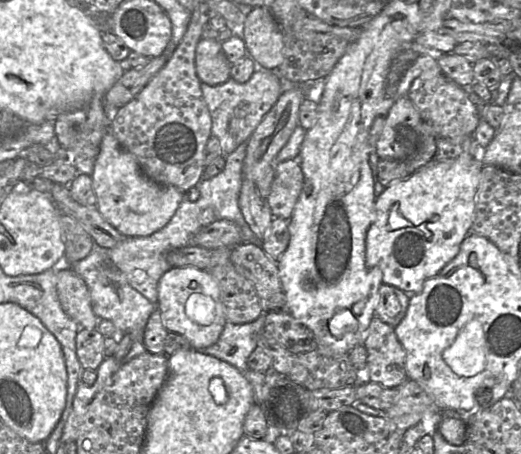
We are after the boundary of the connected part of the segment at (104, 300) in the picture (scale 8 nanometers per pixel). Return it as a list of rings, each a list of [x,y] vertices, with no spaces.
[[[94,244],[91,252],[82,260],[72,263],[70,267],[85,281],[90,292],[93,312],[98,318],[111,321],[117,329],[118,335],[130,334],[133,345],[121,365],[132,358],[147,352],[143,343],[143,334],[151,314],[157,305],[150,302],[140,292],[128,283],[124,274],[110,259],[108,249]]]

